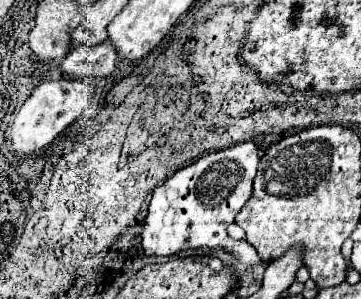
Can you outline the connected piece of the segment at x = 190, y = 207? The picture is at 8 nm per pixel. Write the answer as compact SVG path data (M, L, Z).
M245 141L223 151L213 151L211 155L207 153L195 163L175 171L163 185L155 187L151 195L141 233L143 253L147 257L179 257L197 249L223 249L253 269L263 265L253 245L227 235L227 227L251 197L259 161L259 147L253 141Z

